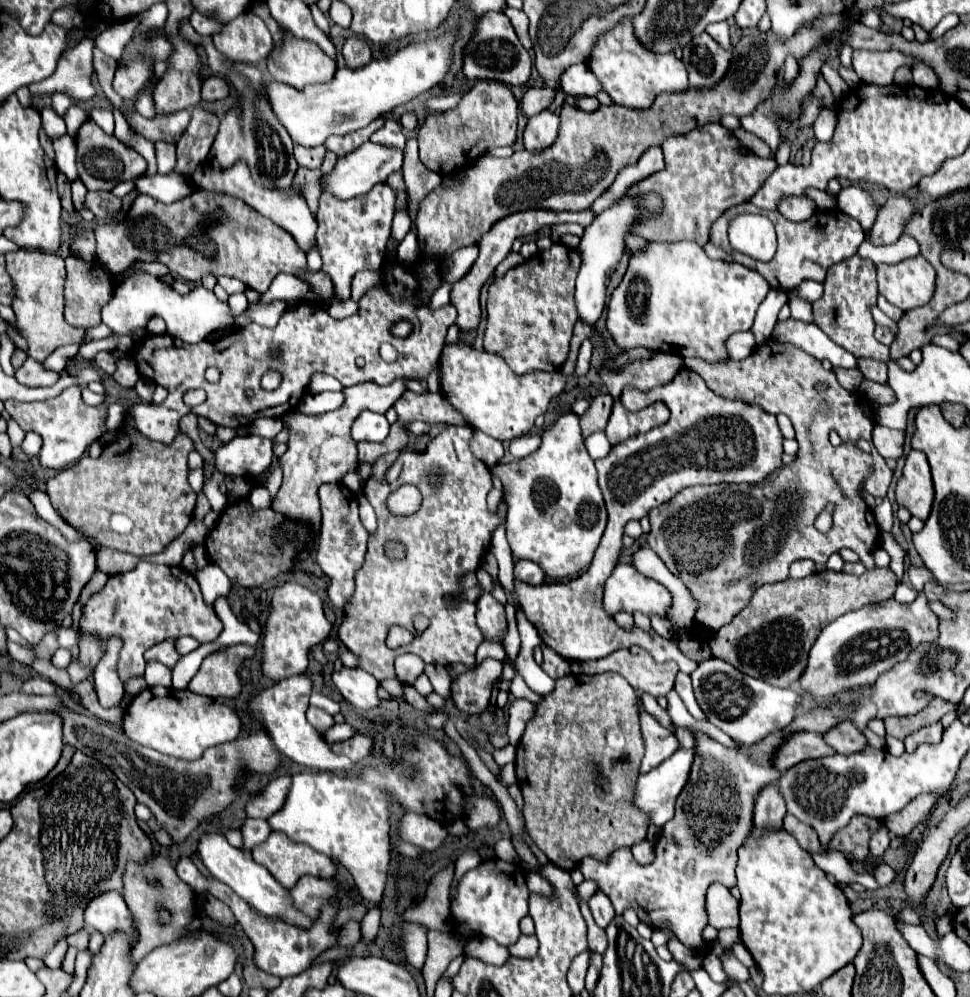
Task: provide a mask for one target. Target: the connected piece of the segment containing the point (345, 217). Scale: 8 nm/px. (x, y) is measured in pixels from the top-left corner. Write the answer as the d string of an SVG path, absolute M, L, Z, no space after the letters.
M378 183L366 195L342 201L332 193L322 193L320 209L316 215L318 233L316 243L320 247L322 269L334 283L334 298L340 301L350 299L350 284L354 273L362 269L380 269L386 255L386 241L390 237L390 225L396 211L396 191L386 183Z

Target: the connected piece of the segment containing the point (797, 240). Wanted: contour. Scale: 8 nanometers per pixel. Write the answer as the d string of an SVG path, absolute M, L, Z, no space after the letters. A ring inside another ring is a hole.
M742 203L742 205L730 207L728 211L724 211L724 215L720 215L720 219L716 219L716 223L710 229L710 241L712 243L716 243L724 251L728 251L734 257L736 263L742 263L742 265L762 273L762 277L768 281L768 285L772 289L782 289L782 291L794 289L804 279L814 279L814 281L822 283L828 267L832 267L838 261L844 261L844 259L852 257L858 251L864 237L866 235L864 235L864 229L860 227L860 223L856 223L856 219L852 219L850 215L844 215L842 211L836 211L836 209L828 209L828 211L818 209L816 215L812 215L812 219L794 223L794 221L788 221L786 217L782 217L778 211L764 211L764 209L760 209L752 203ZM740 213L762 213L774 223L776 235L778 235L778 251L772 257L772 261L762 263L762 261L756 261L756 259L752 259L744 253L734 251L730 247L730 243L728 243L728 223L730 223L732 217L736 217ZM822 257L824 257L824 263L822 263Z

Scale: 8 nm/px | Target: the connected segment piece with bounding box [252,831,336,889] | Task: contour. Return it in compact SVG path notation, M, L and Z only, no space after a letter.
M272 831L270 837L268 837L264 843L256 845L256 847L252 849L252 859L254 859L256 863L264 865L264 867L272 873L272 877L276 877L276 881L282 883L286 889L292 889L292 887L298 883L298 879L300 879L302 875L314 875L314 877L330 879L330 877L334 877L334 873L336 873L336 867L334 867L334 863L332 863L332 859L330 859L328 855L322 855L322 853L314 851L314 849L308 847L308 845L294 843L294 841L290 841L290 839L288 839L284 833L280 833L280 831Z

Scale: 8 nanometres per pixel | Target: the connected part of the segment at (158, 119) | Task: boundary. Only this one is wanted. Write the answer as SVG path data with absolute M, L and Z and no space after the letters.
M134 109L126 115L128 125L150 139L152 143L156 141L166 141L166 143L176 143L180 135L184 133L184 117L190 117L188 111L176 111L172 115L156 115L154 119L144 119L138 115Z

